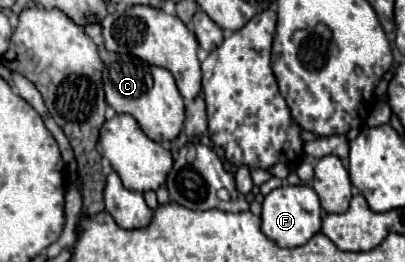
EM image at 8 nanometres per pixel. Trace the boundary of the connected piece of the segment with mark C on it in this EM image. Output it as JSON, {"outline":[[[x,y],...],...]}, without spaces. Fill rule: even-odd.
{"outline":[[[112,53],[106,61],[104,73],[104,91],[106,101],[116,109],[116,113],[132,115],[140,129],[156,143],[172,141],[180,135],[184,127],[184,101],[178,93],[174,77],[168,69],[150,65],[134,55],[118,55]]]}

